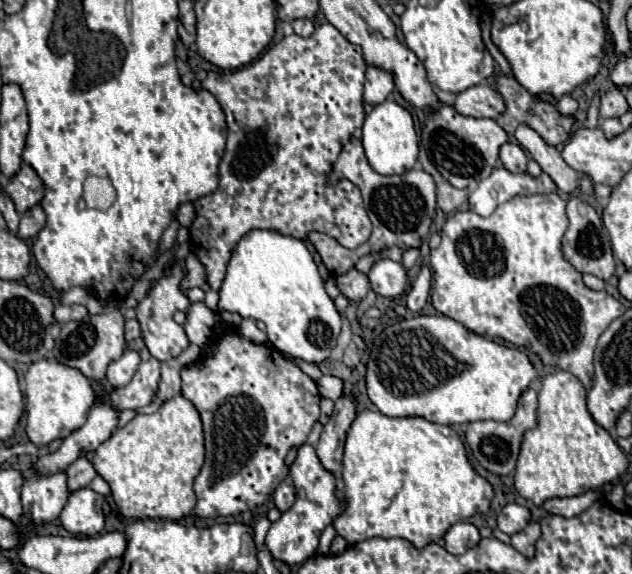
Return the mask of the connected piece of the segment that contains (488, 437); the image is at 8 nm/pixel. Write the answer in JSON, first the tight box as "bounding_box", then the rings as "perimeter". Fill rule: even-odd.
{"bounding_box":[465,388,537,474],"perimeter":[[[529,388],[521,398],[519,398],[519,406],[517,412],[511,420],[507,422],[495,422],[495,420],[477,420],[471,422],[465,430],[465,438],[469,442],[471,448],[471,456],[489,472],[495,474],[511,474],[515,470],[517,464],[517,456],[521,450],[521,436],[529,430],[537,426],[537,392],[533,388]]]}

